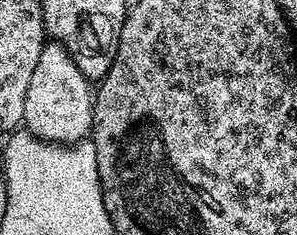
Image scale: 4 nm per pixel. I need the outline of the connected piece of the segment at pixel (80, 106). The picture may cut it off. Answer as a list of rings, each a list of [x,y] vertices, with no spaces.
[[[47,42],[30,75],[23,101],[21,124],[26,127],[27,134],[52,145],[79,144],[92,130],[93,102],[89,80],[74,65],[65,48],[59,42]]]

